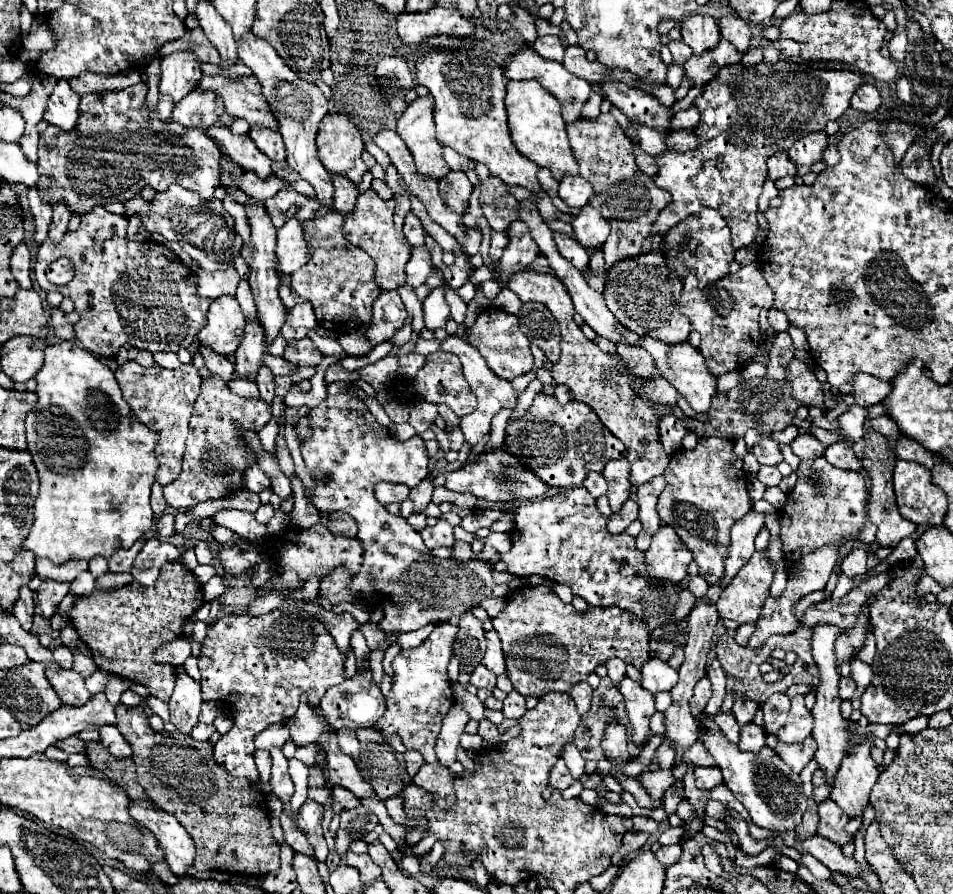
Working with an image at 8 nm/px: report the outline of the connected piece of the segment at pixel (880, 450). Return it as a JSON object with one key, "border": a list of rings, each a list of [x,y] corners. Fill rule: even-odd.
{"border":[[[870,430],[864,436],[866,442],[866,450],[864,450],[864,470],[868,472],[870,480],[872,480],[872,488],[870,488],[870,500],[868,500],[868,520],[878,528],[876,532],[876,542],[882,548],[894,548],[898,546],[898,542],[906,536],[912,536],[916,532],[916,524],[906,520],[900,512],[898,512],[898,504],[894,498],[894,486],[892,486],[892,470],[896,464],[896,454],[892,450],[888,450],[886,438],[874,430]]]}

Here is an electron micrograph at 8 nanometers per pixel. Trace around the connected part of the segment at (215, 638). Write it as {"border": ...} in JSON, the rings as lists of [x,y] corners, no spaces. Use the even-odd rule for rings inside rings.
{"border":[[[288,608],[288,610],[272,610],[264,616],[248,616],[248,614],[230,614],[216,620],[208,638],[202,642],[202,654],[198,656],[198,668],[202,674],[202,694],[204,700],[214,702],[230,702],[230,714],[234,718],[234,730],[240,730],[242,736],[254,738],[262,730],[266,730],[274,722],[288,722],[300,700],[306,700],[312,708],[320,704],[320,698],[330,686],[344,682],[344,654],[332,642],[326,626],[316,620],[312,614]]]}

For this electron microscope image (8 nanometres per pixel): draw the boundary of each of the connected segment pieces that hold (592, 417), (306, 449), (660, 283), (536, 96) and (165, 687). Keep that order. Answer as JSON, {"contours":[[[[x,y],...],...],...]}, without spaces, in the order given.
{"contours":[[[[546,396],[536,398],[522,418],[506,426],[506,444],[508,450],[512,450],[512,454],[520,454],[520,458],[524,458],[524,462],[528,462],[528,466],[532,466],[532,470],[536,470],[536,474],[544,478],[544,482],[562,488],[580,486],[588,472],[592,470],[602,472],[608,460],[624,456],[624,444],[610,430],[606,430],[606,426],[600,422],[600,418],[594,414],[594,410],[588,404],[572,400],[566,406],[560,406],[558,402],[554,402],[554,398],[546,398]]],[[[346,382],[330,384],[326,400],[320,402],[316,408],[312,408],[310,426],[314,432],[312,432],[312,438],[308,438],[300,450],[302,450],[306,466],[312,470],[314,478],[320,482],[314,490],[312,504],[318,510],[320,508],[326,508],[328,512],[342,510],[356,520],[356,526],[358,526],[356,538],[360,540],[360,544],[364,548],[364,560],[362,560],[360,570],[356,574],[350,574],[350,570],[346,566],[338,566],[330,574],[326,574],[320,580],[320,594],[324,598],[328,598],[330,604],[352,602],[352,604],[360,604],[366,608],[380,608],[384,612],[384,616],[378,622],[378,626],[388,636],[420,630],[430,624],[458,620],[458,616],[480,606],[482,600],[492,598],[492,596],[506,596],[510,592],[508,586],[494,582],[494,578],[492,578],[494,568],[484,560],[468,560],[468,562],[460,562],[456,558],[440,560],[440,558],[432,556],[430,552],[422,554],[420,560],[414,560],[414,528],[402,516],[390,514],[374,498],[374,486],[382,480],[405,484],[409,488],[414,488],[422,482],[428,476],[428,462],[430,462],[430,458],[426,454],[426,446],[424,446],[426,442],[420,436],[414,436],[406,442],[392,438],[388,428],[384,428],[382,424],[376,422],[376,418],[370,414],[368,406],[360,398],[346,394],[342,390],[346,386],[348,386]]],[[[640,254],[618,262],[606,276],[604,298],[612,314],[638,336],[652,336],[666,344],[680,344],[688,340],[692,330],[690,320],[678,312],[678,303],[682,292],[682,280],[674,274],[668,274],[662,254]]],[[[510,80],[506,92],[508,92],[506,94],[508,126],[512,142],[516,142],[516,150],[522,152],[532,162],[536,162],[538,166],[550,168],[556,180],[562,180],[564,174],[578,174],[578,162],[566,138],[566,124],[562,120],[560,102],[550,92],[546,92],[538,82],[532,80],[522,80],[522,82]]],[[[166,562],[154,586],[126,584],[114,590],[94,590],[90,596],[80,596],[74,602],[70,618],[100,670],[144,684],[150,694],[168,702],[176,682],[176,668],[154,662],[154,652],[162,644],[184,636],[184,622],[194,616],[202,604],[204,592],[196,576],[182,562]]]]}

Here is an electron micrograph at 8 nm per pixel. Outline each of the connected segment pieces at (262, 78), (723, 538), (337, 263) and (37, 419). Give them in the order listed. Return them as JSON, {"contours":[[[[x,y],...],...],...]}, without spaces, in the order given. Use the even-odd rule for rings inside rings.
{"contours":[[[[252,36],[252,38],[248,38],[248,42],[238,44],[238,50],[240,50],[240,60],[254,70],[254,76],[258,78],[258,82],[262,86],[262,94],[264,94],[268,106],[272,108],[274,118],[280,124],[280,134],[284,138],[288,166],[292,166],[304,180],[308,180],[314,186],[316,198],[322,204],[330,206],[332,194],[334,194],[332,176],[320,162],[316,142],[314,142],[318,124],[328,114],[328,100],[324,98],[324,94],[320,92],[320,88],[314,82],[306,82],[306,80],[298,78],[298,74],[292,72],[284,64],[284,60],[276,54],[274,46],[270,46],[266,40]]],[[[700,438],[698,446],[690,452],[680,450],[674,454],[674,460],[668,464],[666,472],[666,488],[658,498],[658,514],[660,520],[674,528],[680,542],[694,554],[696,564],[700,566],[700,574],[708,584],[716,584],[720,580],[720,574],[724,574],[724,554],[728,552],[730,542],[730,530],[736,520],[744,518],[752,506],[752,500],[748,496],[748,478],[742,470],[742,460],[732,450],[732,440],[726,438]]],[[[332,210],[326,216],[314,216],[302,222],[302,230],[310,252],[308,262],[296,270],[292,278],[292,288],[298,298],[314,306],[318,322],[336,322],[320,324],[334,334],[348,334],[352,328],[364,326],[372,318],[372,304],[380,294],[380,286],[374,282],[374,262],[364,252],[346,242],[342,234],[342,214]],[[338,328],[338,330],[336,330]]],[[[74,342],[48,346],[44,350],[44,364],[34,380],[38,402],[26,416],[26,440],[40,474],[40,492],[34,502],[34,524],[22,548],[54,564],[92,560],[94,556],[110,558],[122,540],[124,546],[132,546],[152,526],[150,488],[158,468],[154,456],[158,438],[148,426],[136,420],[120,394],[112,370]]]]}

